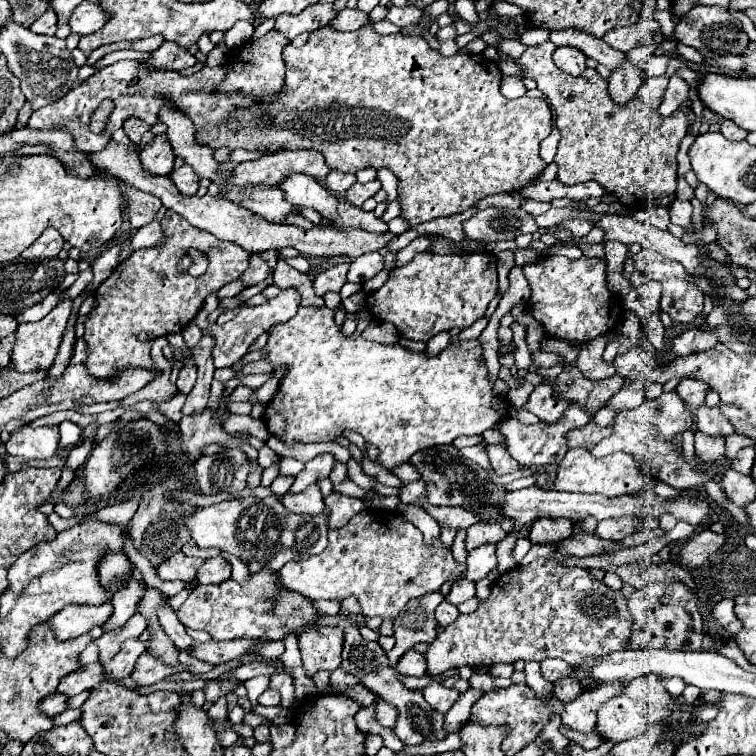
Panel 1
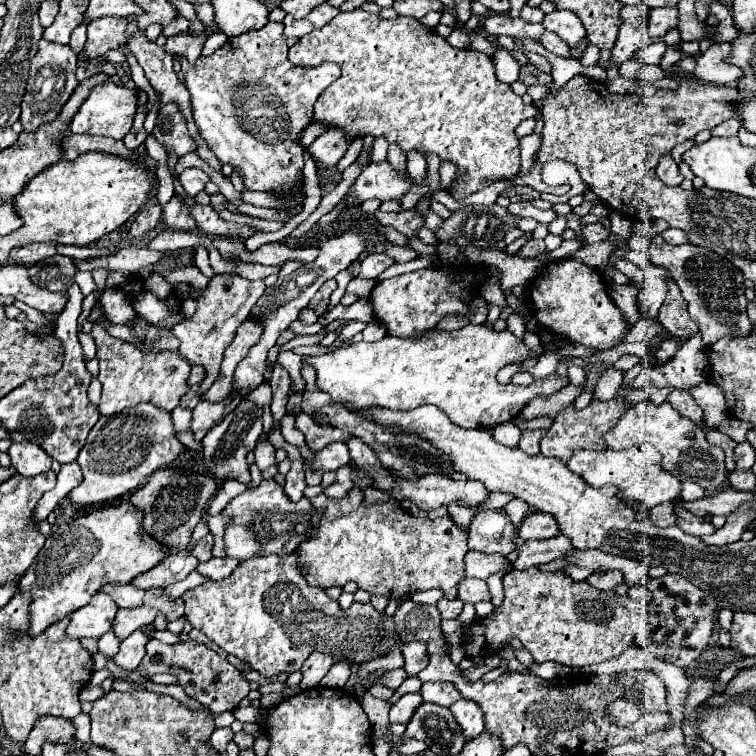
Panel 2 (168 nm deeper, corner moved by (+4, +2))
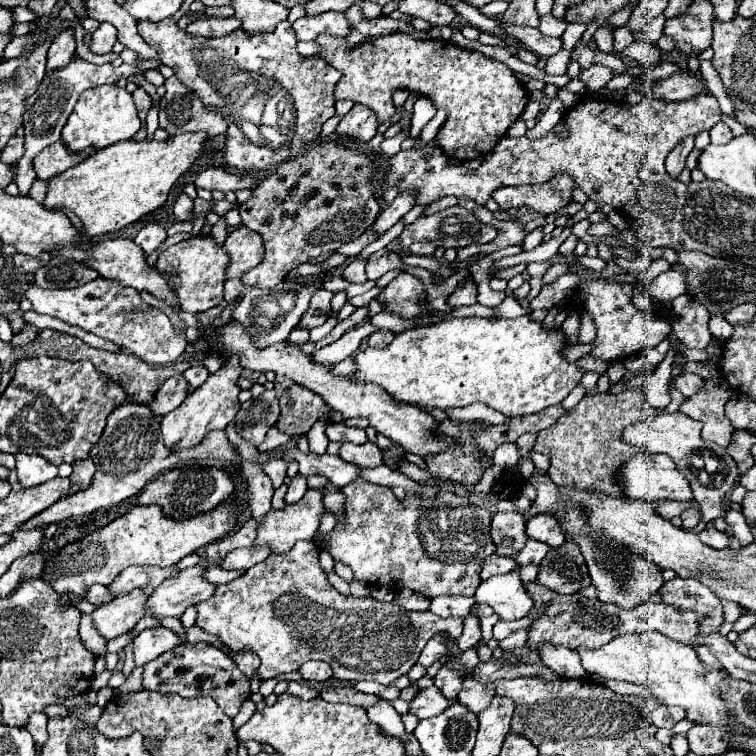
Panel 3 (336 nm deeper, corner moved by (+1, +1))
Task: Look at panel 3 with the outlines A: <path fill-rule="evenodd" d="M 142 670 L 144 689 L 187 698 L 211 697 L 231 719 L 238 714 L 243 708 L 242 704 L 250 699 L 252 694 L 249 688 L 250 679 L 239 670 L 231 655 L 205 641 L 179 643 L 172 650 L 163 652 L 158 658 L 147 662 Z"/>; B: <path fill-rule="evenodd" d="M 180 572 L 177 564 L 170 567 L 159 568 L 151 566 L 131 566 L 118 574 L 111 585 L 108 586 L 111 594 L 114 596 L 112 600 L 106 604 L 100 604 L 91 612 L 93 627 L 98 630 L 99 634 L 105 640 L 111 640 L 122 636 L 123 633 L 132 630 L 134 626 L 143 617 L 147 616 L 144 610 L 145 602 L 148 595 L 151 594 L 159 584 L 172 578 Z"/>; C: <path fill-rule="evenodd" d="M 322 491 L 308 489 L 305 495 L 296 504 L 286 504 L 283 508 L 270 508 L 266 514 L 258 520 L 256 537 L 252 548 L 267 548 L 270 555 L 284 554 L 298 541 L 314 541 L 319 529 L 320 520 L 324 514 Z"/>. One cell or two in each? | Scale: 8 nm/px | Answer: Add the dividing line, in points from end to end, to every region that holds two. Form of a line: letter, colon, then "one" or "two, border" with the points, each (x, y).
A: one
B: two, border (147, 595), (138, 588), (135, 588), (114, 597)
C: one

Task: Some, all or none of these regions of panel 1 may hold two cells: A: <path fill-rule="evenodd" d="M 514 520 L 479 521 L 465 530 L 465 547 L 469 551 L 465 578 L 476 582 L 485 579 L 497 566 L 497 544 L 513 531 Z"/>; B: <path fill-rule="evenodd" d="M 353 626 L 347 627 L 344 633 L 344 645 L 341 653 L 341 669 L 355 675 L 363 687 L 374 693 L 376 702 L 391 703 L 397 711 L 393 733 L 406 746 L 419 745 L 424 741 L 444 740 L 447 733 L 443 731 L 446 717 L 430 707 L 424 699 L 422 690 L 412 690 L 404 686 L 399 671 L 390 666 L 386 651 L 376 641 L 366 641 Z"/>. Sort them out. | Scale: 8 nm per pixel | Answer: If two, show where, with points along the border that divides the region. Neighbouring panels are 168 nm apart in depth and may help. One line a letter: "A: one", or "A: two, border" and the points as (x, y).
A: two, border (496, 544), (490, 542), (477, 546), (469, 552)
B: one

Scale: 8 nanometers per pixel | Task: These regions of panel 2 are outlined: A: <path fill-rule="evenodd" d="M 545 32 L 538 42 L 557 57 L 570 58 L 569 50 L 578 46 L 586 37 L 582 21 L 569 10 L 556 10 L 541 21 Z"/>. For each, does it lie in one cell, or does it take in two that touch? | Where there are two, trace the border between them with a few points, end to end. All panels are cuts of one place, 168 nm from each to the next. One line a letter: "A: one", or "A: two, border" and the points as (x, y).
A: two, border (545, 31), (553, 32), (571, 47)

